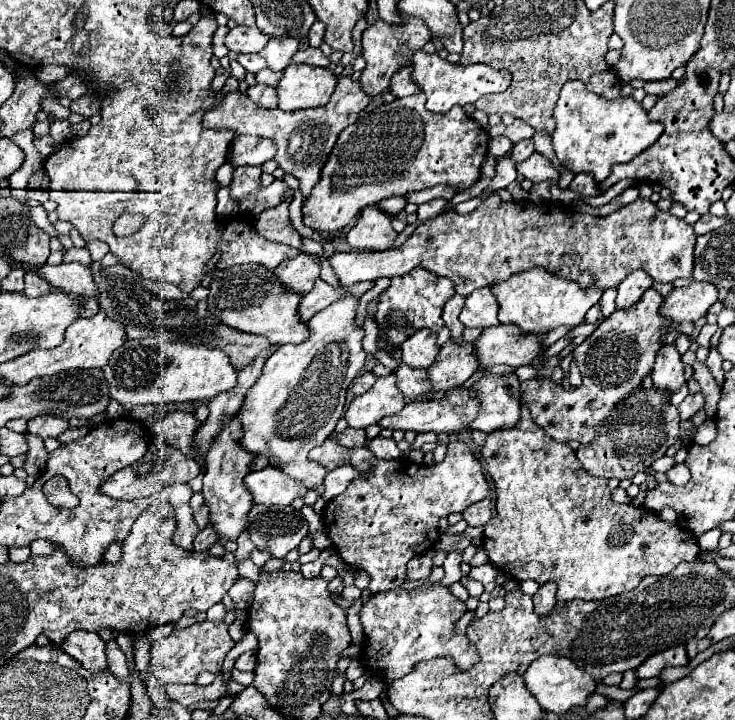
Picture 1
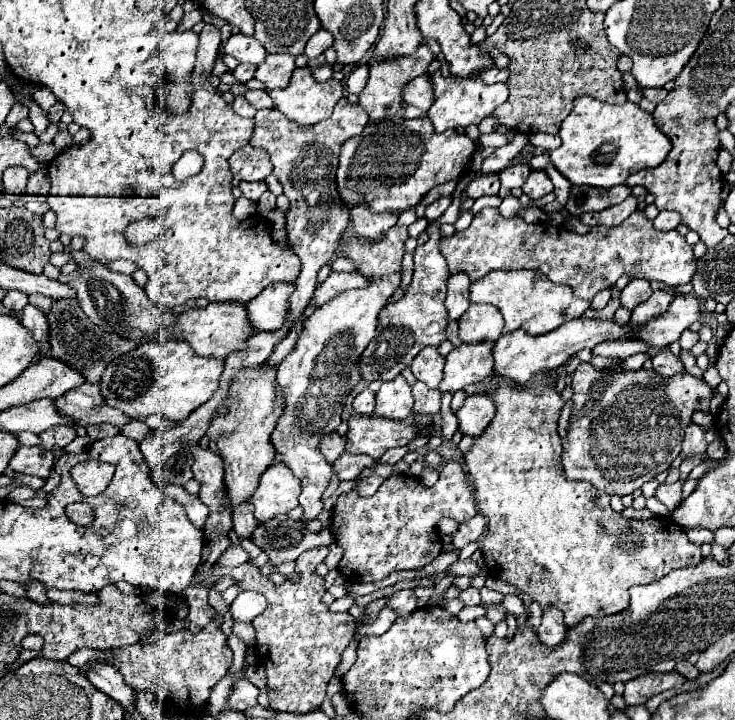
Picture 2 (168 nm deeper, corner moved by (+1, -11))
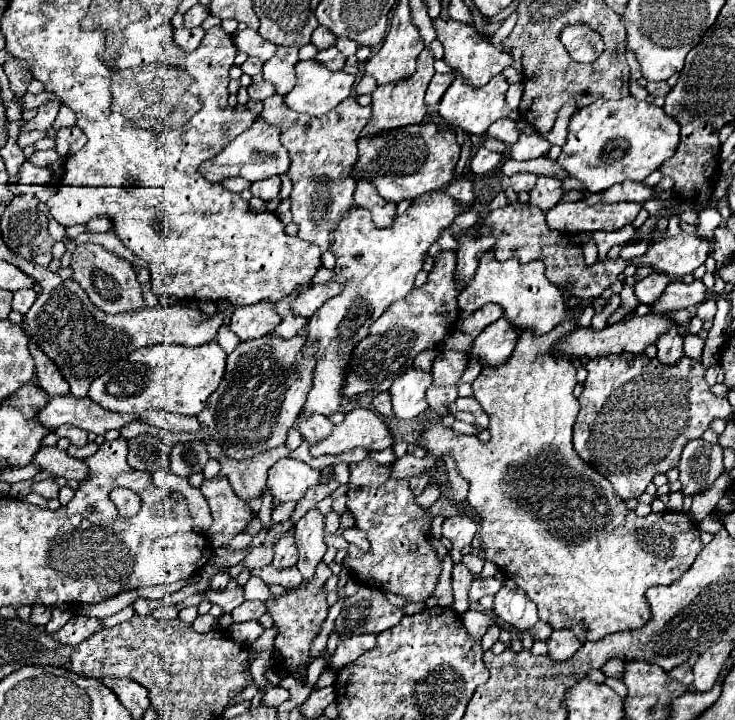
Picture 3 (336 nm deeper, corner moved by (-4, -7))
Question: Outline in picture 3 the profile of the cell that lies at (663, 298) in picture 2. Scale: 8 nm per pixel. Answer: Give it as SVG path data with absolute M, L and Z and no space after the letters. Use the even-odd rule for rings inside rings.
M681 280L671 282L663 296L659 300L655 300L653 304L653 312L675 312L675 310L685 310L685 308L693 308L695 304L703 302L705 298L705 286L701 280L695 280L693 284L685 284Z

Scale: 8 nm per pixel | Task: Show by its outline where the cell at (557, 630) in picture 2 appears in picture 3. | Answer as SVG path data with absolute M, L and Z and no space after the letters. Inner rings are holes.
M559 628L551 632L547 646L549 646L549 656L557 662L563 662L577 652L581 642L575 638L575 634L569 628Z

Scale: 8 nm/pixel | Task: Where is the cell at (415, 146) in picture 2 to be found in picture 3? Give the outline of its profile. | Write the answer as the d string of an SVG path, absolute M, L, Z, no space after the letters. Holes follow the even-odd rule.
M411 124L379 132L375 136L363 136L359 140L359 156L351 166L351 174L357 182L371 180L383 200L397 204L401 200L415 200L421 194L447 186L449 176L459 160L459 152L461 146L455 142L455 136L449 132L439 132L437 124Z

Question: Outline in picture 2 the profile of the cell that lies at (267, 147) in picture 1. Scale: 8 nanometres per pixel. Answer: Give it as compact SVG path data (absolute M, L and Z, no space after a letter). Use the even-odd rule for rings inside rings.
M250 144L236 150L228 158L228 164L230 164L230 170L236 180L256 182L256 180L264 180L266 176L272 174L270 154L262 148L252 148Z

